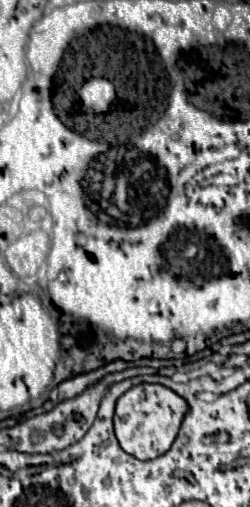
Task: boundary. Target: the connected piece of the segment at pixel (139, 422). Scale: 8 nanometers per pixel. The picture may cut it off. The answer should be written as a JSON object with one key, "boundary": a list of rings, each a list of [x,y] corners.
{"boundary":[[[140,383],[126,391],[118,403],[116,403],[116,415],[114,415],[114,431],[120,447],[134,455],[140,461],[150,461],[160,455],[164,455],[180,429],[182,417],[188,411],[188,405],[182,397],[178,397],[174,391],[166,389],[164,385],[148,385]]]}

